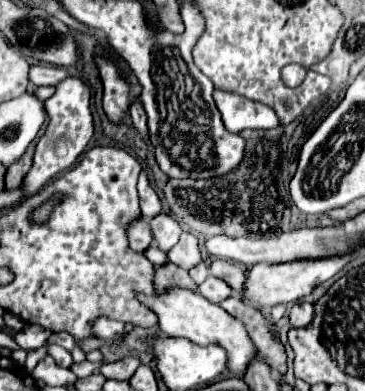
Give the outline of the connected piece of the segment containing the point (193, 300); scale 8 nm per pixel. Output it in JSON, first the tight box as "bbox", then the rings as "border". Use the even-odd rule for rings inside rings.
{"bbox":[136,288,256,374],"border":[[[168,288],[164,292],[156,292],[154,296],[146,296],[142,292],[136,292],[138,302],[142,302],[146,308],[150,308],[158,316],[158,328],[164,336],[184,336],[194,344],[206,346],[206,344],[222,344],[228,352],[228,368],[234,374],[244,374],[246,364],[254,358],[256,346],[252,344],[246,328],[242,322],[226,314],[218,304],[208,302],[194,290],[186,288]]]}

